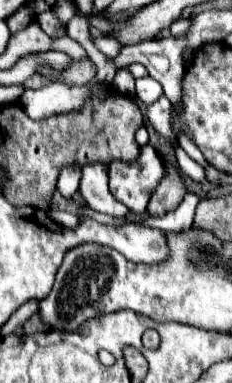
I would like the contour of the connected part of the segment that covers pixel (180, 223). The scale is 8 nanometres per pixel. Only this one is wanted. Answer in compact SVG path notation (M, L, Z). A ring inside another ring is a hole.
M188 191L184 201L178 205L178 209L174 209L172 213L168 213L164 217L148 217L142 223L150 225L150 227L160 227L160 229L164 229L168 233L180 233L180 231L192 227L198 201L200 199L194 193Z

